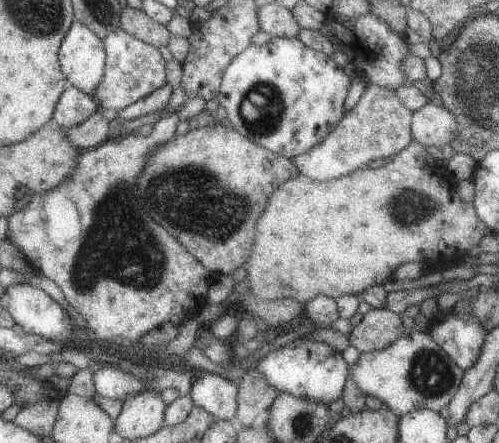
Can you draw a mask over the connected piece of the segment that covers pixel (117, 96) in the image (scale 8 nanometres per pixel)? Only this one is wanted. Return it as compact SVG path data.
M121 27L111 31L102 41L105 51L104 75L92 95L99 105L98 110L121 110L165 83L165 61L157 47L134 39Z

